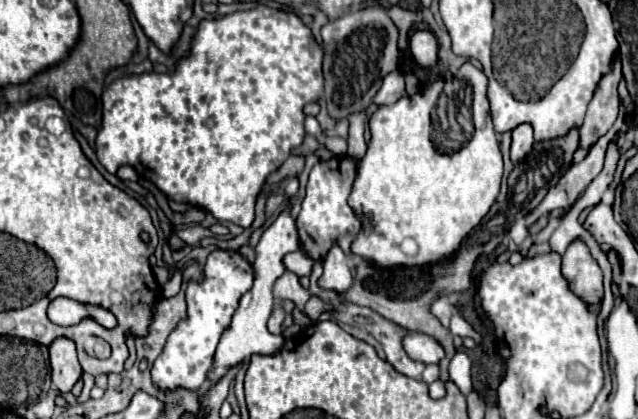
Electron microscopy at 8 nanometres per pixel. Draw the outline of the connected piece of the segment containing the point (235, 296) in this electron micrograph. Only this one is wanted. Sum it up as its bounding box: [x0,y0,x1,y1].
[152,249,254,389]

